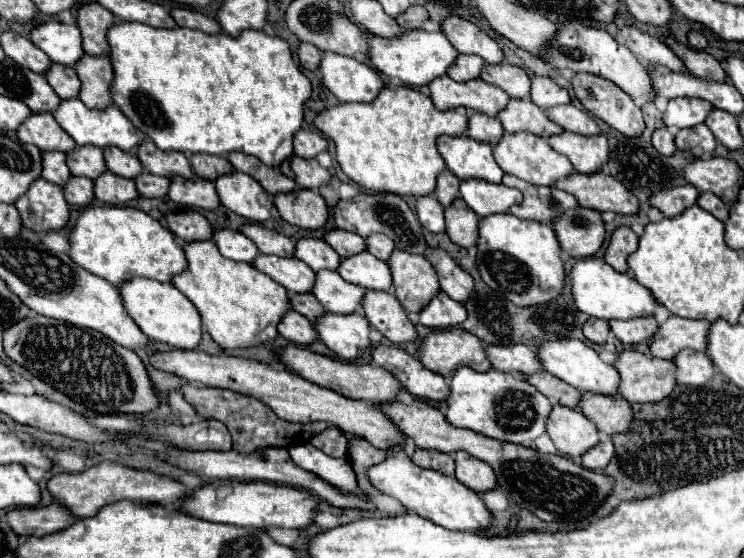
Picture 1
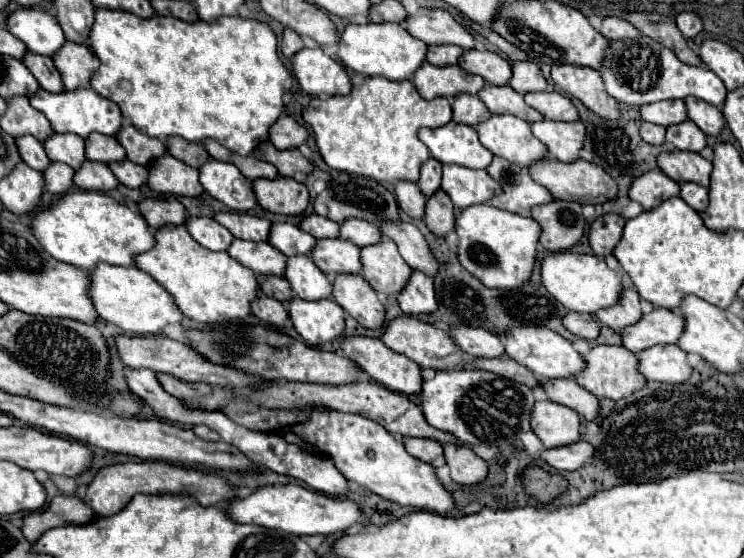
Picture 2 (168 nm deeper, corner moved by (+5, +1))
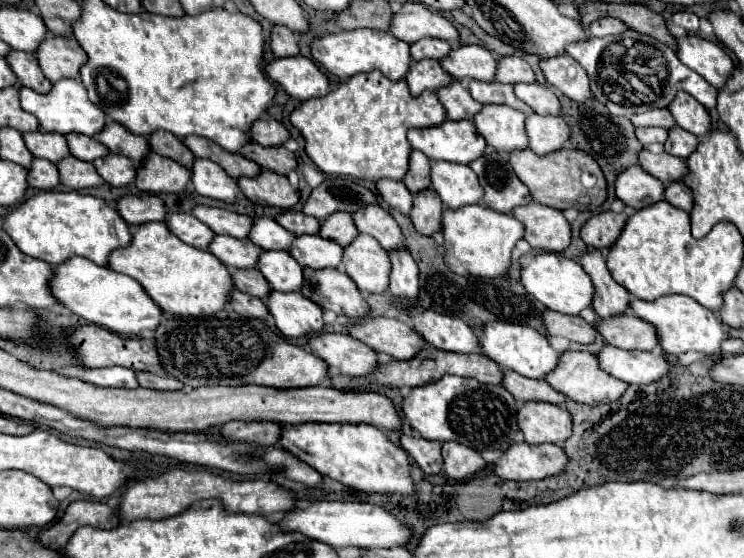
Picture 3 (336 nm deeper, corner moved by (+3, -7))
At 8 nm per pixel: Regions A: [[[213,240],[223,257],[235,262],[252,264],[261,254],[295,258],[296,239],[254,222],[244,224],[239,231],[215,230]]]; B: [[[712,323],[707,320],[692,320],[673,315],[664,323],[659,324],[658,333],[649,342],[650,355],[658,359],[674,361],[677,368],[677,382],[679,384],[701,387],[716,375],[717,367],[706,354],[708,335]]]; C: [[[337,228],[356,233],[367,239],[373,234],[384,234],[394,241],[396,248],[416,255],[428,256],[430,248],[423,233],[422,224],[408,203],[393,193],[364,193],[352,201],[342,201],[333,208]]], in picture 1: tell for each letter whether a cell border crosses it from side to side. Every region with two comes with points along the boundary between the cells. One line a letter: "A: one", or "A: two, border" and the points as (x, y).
A: two, border (239, 231), (247, 236), (261, 253)
B: two, border (705, 352), (684, 348), (675, 356), (674, 360)
C: one

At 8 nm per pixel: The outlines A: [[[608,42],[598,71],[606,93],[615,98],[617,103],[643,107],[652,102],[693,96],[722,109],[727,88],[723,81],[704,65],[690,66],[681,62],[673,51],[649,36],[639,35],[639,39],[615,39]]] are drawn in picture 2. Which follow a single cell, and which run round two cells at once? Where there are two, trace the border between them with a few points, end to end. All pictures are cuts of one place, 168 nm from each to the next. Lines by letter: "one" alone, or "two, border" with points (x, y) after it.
A: one

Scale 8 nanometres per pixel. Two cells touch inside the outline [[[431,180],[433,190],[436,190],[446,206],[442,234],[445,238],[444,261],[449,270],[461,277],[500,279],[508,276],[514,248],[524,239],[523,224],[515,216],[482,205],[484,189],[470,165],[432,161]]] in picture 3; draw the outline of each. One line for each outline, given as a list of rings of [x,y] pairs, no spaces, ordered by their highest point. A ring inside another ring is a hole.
[[[432,161],[431,180],[446,209],[457,211],[483,200],[484,189],[470,165]]]
[[[482,203],[443,212],[444,261],[461,277],[500,279],[508,276],[514,248],[524,239],[525,227],[515,216],[487,208]]]

